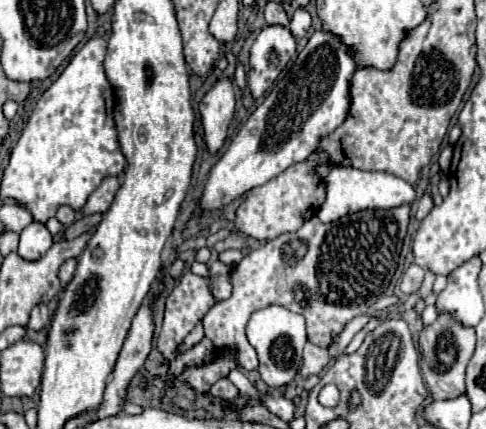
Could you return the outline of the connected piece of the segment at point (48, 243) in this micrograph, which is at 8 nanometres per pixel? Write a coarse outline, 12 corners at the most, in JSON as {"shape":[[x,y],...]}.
{"shape":[[32,221],[20,233],[18,255],[36,261],[54,239],[46,225]]}

